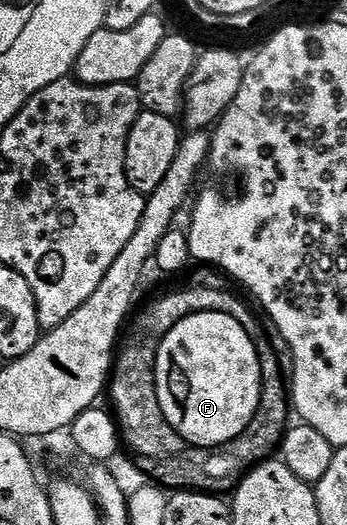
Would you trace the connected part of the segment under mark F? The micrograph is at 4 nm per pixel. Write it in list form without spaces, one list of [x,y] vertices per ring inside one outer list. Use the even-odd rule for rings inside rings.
[[[201,312],[181,320],[164,338],[154,363],[156,390],[160,410],[164,410],[167,425],[175,428],[195,449],[229,445],[231,440],[245,432],[254,420],[262,391],[262,367],[252,338],[232,318],[223,312]]]

